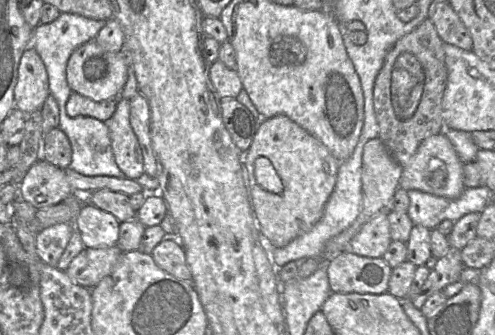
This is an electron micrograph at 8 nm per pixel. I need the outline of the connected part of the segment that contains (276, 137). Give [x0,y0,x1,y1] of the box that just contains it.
[243,114,340,248]

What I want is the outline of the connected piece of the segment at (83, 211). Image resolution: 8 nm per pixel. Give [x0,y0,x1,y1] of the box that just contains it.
[73,202,120,248]

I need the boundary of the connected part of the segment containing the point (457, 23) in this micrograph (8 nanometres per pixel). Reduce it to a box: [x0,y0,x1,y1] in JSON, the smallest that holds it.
[428,2,473,51]

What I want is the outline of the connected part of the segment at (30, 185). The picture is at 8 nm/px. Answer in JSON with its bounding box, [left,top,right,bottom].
[18,159,75,210]

